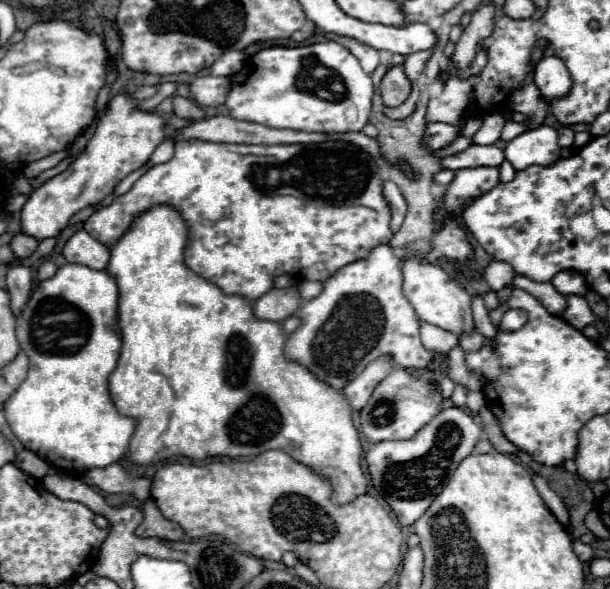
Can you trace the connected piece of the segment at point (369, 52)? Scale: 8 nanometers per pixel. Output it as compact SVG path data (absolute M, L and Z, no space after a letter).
M327 34L327 38L331 40L337 40L339 44L347 46L347 50L351 50L351 54L355 54L355 58L359 60L359 64L363 66L363 70L367 74L373 74L373 70L379 66L379 52L367 44L361 44L361 42L355 42L351 38L343 38L343 36L335 36L335 34Z

